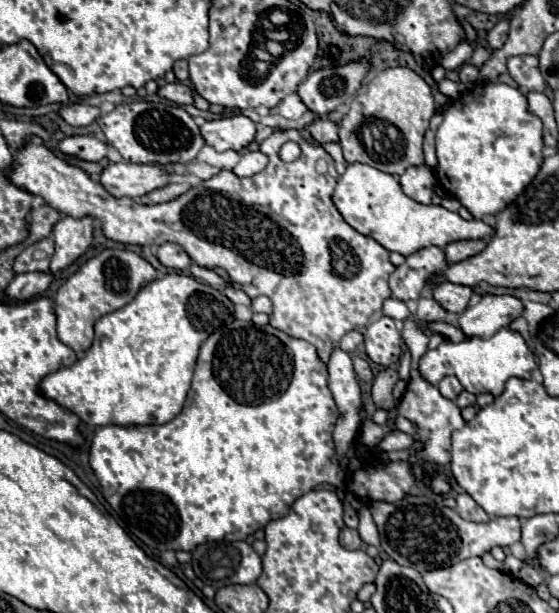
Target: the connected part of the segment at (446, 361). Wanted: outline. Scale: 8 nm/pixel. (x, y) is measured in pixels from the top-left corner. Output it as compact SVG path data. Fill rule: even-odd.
M504 327L498 333L494 333L490 339L468 337L460 343L452 343L450 339L444 339L438 349L424 353L418 369L420 369L420 375L432 385L438 385L440 379L444 379L446 375L454 375L458 377L458 381L466 391L474 395L490 393L496 397L504 391L504 385L510 377L530 379L532 371L536 369L536 359L532 351L526 347L522 335Z

